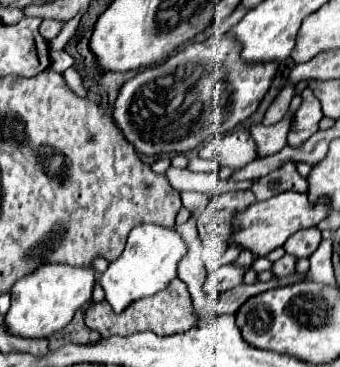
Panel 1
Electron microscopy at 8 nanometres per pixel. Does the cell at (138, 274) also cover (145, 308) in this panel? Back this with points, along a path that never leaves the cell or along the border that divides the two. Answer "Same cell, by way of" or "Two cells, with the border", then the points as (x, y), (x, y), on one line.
Two cells, with the border (104, 300), (116, 313), (122, 314), (122, 311), (125, 311), (126, 307), (129, 307), (133, 302), (158, 294), (166, 289), (174, 279), (180, 277)

